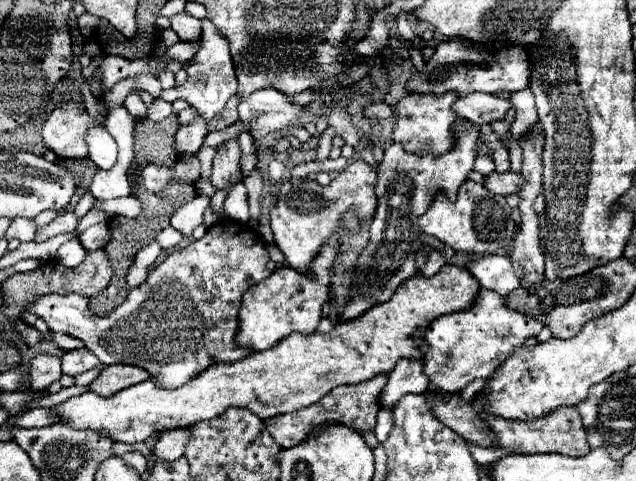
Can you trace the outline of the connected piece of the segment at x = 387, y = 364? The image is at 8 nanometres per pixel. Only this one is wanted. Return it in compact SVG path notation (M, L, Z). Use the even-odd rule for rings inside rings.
M446 264L438 274L432 278L426 278L422 274L416 274L408 278L402 286L398 286L396 294L378 306L372 306L362 316L346 322L336 322L334 328L328 334L312 332L312 334L300 334L294 332L282 342L278 342L274 348L264 352L254 352L244 360L236 360L230 364L212 364L192 380L188 380L184 386L176 390L160 388L156 378L148 378L140 384L128 386L112 396L100 396L96 392L84 392L80 396L72 396L64 400L60 406L54 406L54 414L58 416L56 422L68 424L74 430L94 430L100 434L110 436L114 442L144 442L156 432L166 432L172 428L184 428L190 424L196 424L200 420L212 420L220 416L230 406L248 408L258 418L266 420L278 414L294 412L300 408L306 408L314 402L318 402L322 396L326 396L332 388L340 384L358 384L368 378L374 378L376 374L388 374L398 358L422 358L422 346L424 346L424 332L430 326L432 320L436 320L442 314L450 314L462 308L468 308L480 290L480 284L466 268L458 268L452 264Z

